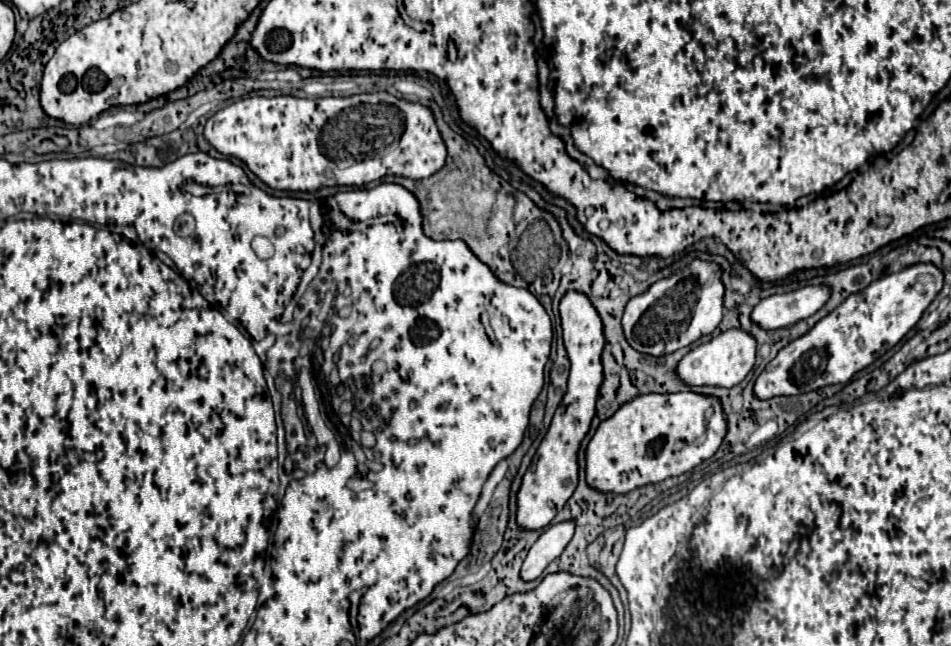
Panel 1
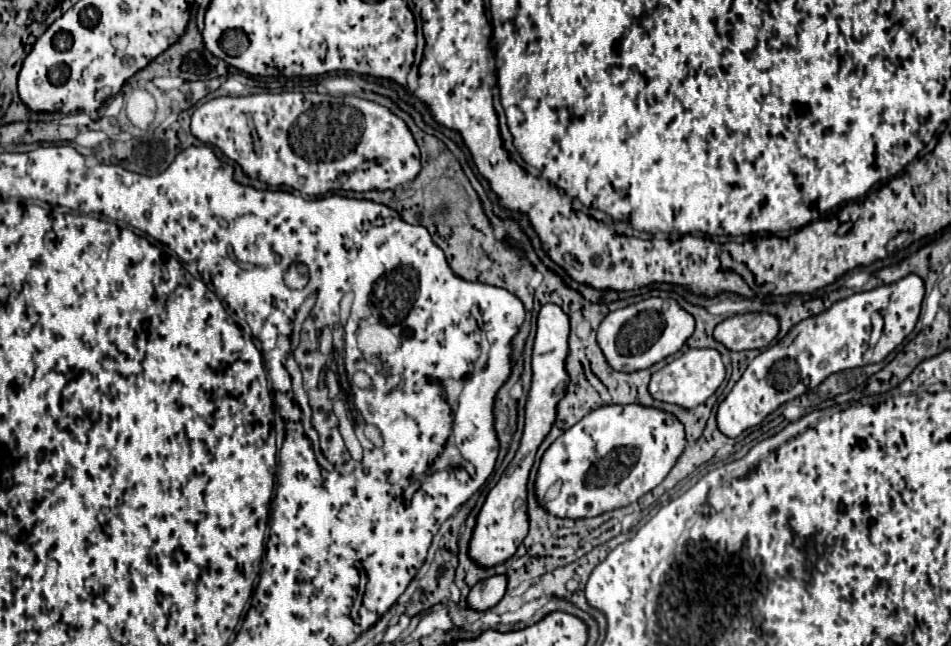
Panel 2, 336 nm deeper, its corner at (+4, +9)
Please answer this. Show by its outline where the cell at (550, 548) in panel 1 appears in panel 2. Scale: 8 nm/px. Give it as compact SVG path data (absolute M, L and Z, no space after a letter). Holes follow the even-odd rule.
M495 574L471 588L471 594L467 596L467 604L473 610L489 610L493 608L505 594L507 588L507 576L505 574Z

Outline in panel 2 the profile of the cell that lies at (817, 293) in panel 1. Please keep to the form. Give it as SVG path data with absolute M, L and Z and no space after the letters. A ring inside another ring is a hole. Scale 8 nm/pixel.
M747 312L717 324L715 338L729 350L767 348L779 334L779 318L769 312Z

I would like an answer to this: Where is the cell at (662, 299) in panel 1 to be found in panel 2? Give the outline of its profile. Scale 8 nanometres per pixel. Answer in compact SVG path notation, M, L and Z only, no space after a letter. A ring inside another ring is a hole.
M651 296L647 300L629 304L609 312L597 330L597 342L607 362L621 372L649 368L663 358L675 354L695 330L695 318L673 298Z

